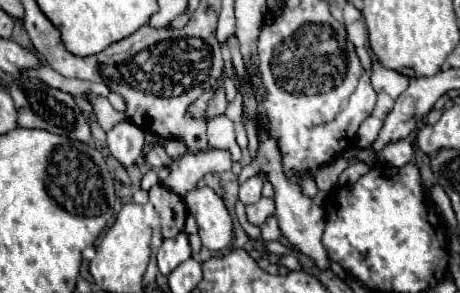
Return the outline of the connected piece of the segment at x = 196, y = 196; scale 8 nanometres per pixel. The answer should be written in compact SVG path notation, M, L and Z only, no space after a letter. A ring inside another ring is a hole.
M197 187L183 195L183 201L191 201L193 215L199 225L201 241L207 249L225 249L233 241L233 219L223 199L209 187Z

